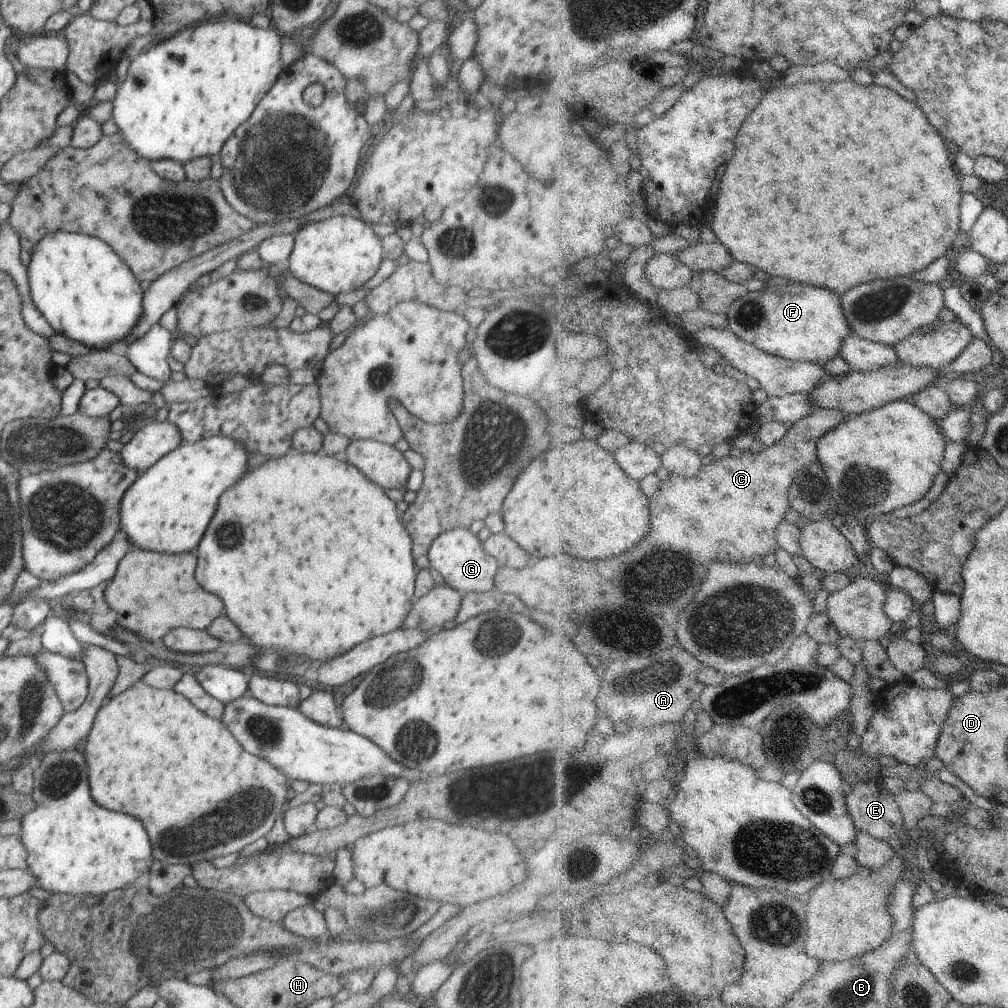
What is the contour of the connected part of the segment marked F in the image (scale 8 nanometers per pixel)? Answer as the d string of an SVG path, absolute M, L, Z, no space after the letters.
M790 284L748 293L727 313L729 324L740 339L773 355L795 361L826 364L841 356L842 347L853 332L842 296L808 284Z

